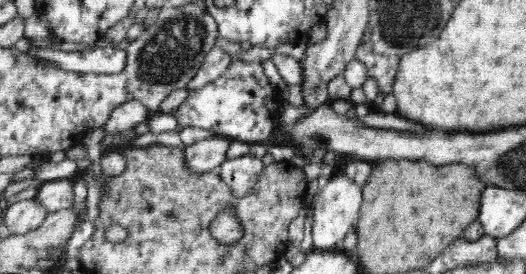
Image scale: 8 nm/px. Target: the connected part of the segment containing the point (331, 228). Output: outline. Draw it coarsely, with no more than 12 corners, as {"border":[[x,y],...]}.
{"border":[[333,175],[314,201],[314,251],[334,250],[360,214],[362,187]]}

